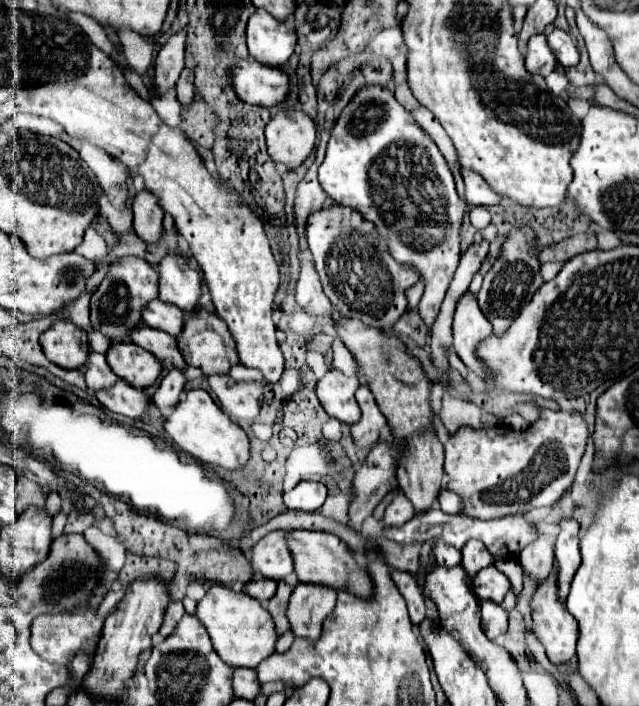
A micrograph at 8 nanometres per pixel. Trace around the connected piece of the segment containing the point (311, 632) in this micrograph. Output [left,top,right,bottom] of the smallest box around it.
[287,584,337,642]

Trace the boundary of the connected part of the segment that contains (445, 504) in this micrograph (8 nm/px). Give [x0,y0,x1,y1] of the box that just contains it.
[439,486,463,514]

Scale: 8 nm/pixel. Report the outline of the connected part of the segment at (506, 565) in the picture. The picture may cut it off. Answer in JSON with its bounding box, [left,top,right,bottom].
[493,558,523,594]

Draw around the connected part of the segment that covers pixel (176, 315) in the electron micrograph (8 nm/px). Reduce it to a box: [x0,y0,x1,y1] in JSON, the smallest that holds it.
[143,298,185,336]

